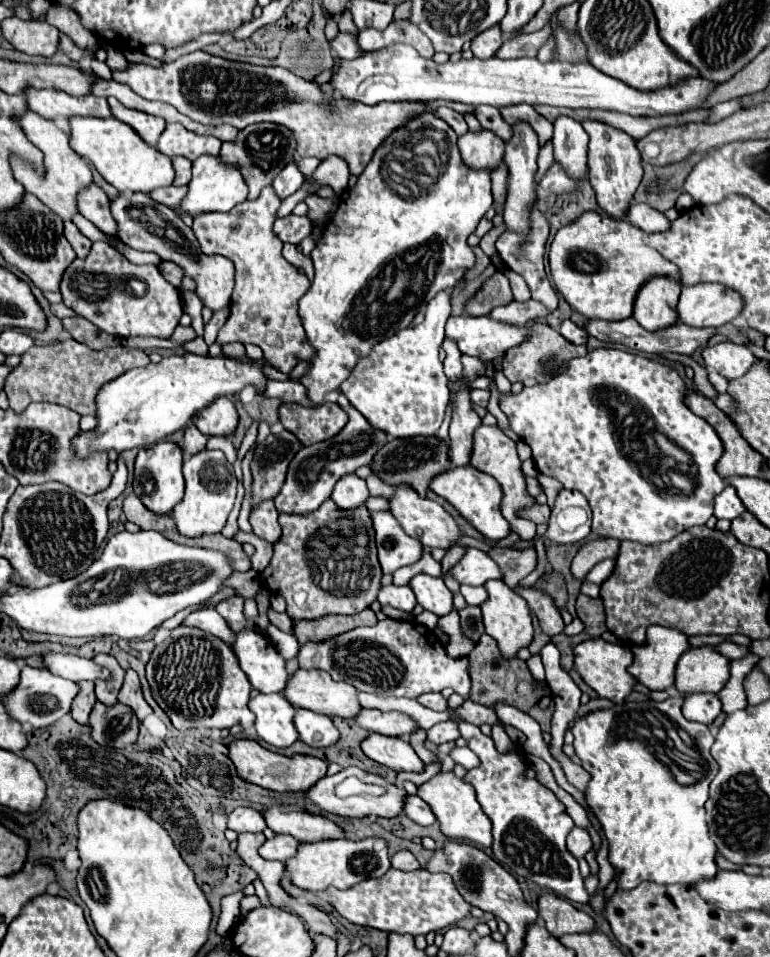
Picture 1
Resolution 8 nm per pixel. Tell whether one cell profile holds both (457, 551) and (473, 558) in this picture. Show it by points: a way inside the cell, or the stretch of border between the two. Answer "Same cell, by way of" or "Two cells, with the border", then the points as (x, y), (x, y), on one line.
Two cells, with the border (443, 576), (454, 564), (460, 561), (467, 547)

